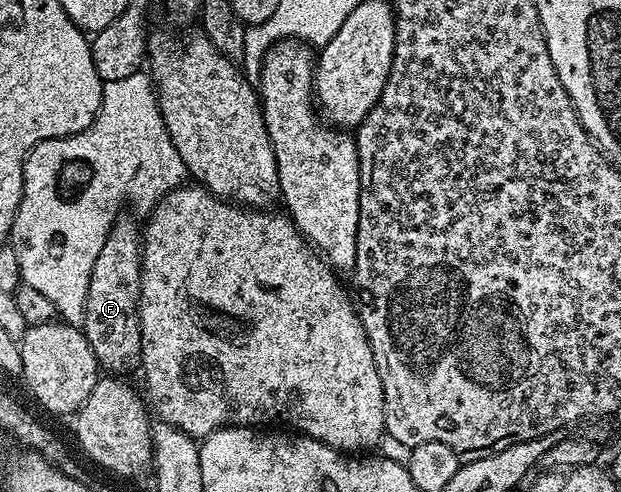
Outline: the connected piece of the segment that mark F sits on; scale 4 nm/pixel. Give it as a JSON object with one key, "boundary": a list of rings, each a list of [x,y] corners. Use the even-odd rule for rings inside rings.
{"boundary":[[[119,217],[110,226],[110,232],[96,257],[96,265],[92,265],[92,277],[88,281],[88,301],[84,305],[84,321],[80,324],[80,330],[85,335],[88,345],[92,345],[92,353],[99,368],[114,377],[125,376],[125,371],[130,371],[133,367],[135,370],[142,357],[142,334],[138,325],[138,290],[141,280],[139,224]]]}

